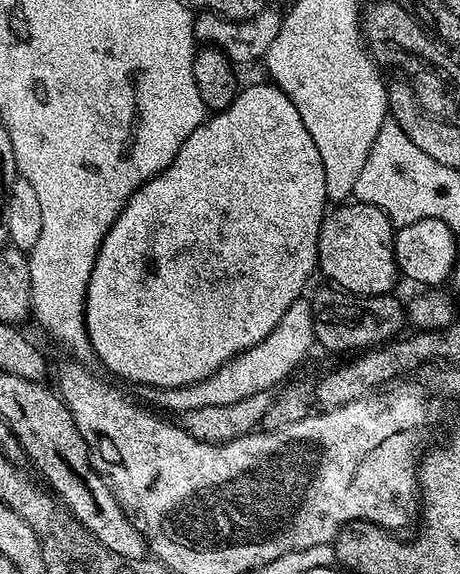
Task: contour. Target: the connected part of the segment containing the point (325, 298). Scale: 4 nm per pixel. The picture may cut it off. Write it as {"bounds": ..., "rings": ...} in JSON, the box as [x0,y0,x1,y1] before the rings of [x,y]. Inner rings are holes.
{"bounds":[311,287,406,353],"rings":[[[336,287],[320,289],[316,298],[311,298],[312,335],[317,346],[329,349],[332,353],[348,353],[351,349],[368,351],[391,342],[395,334],[406,325],[406,309],[396,295],[379,297],[355,297]]]}

